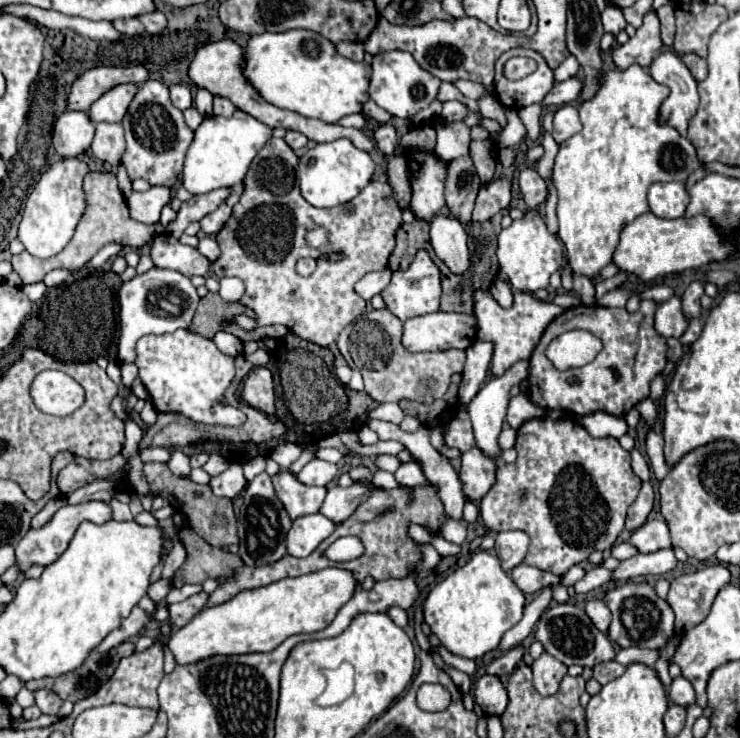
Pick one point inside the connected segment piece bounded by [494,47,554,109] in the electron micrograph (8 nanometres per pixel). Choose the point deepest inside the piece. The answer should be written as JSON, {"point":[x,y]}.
{"point":[532,89]}

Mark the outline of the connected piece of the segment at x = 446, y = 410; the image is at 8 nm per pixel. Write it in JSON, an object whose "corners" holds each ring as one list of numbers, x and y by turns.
{"corners":[[454,375,452,383,446,391,446,395,436,401,434,405,422,405,422,403,412,403,412,401,400,401,400,407,404,411,404,415,412,415,416,417,422,425,434,429,434,427,444,427,450,423,452,415,456,415,458,411,458,387,460,387,462,377]]}

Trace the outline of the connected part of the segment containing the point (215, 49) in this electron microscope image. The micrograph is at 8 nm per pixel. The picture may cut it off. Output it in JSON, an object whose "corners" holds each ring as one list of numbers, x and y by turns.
{"corners":[[222,39,222,41,216,41,216,43,208,43,204,47,200,47,196,51,196,57,192,59,190,63,190,69,188,69,188,75,190,79,198,85,198,87,204,87,208,89,212,95,220,95,220,97,226,97,230,99,238,109,246,111,248,115,256,117,258,121,266,123,268,127,284,127,284,129,294,129,294,131,300,131,304,133,308,139,316,141,316,143,326,143,326,141,336,141,336,139,348,139,352,141,356,147,364,149,364,151,372,151,374,149,374,141,360,129,354,129,354,127,340,127,340,125,332,125,332,123,324,123,320,119,310,119,310,117,302,117,294,111,284,111,284,109,278,109,274,107,272,103,264,101,262,95,252,87,252,83,244,77,244,49,232,41,232,39]]}

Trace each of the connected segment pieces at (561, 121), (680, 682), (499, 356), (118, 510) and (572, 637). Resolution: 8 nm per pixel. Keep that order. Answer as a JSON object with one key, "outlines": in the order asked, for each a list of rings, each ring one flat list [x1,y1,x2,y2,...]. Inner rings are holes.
{"outlines":[[[562,105,556,113,554,113,554,131,552,137,556,143,566,141,568,137,572,137,574,133,580,131,580,119,578,119,578,107,576,105]],[[676,677,668,689,668,699,680,707,694,705,696,695,694,695,692,683,688,683,688,679,684,679,684,677]],[[476,289,474,291,474,315,478,321,476,339,490,341,494,345,492,363,490,363,490,371,494,373,494,377,504,375,504,371,508,371,508,367,512,367,512,363,516,363,520,359,528,359,532,355,534,347,538,345,544,329,562,311,564,311,564,307,558,307,558,305,546,303,546,301,538,301,534,295,522,293,522,291,516,291,512,307,504,309,496,303,496,299,490,295,488,289]],[[112,499,108,503,110,503,112,511,114,511,114,517,112,517,114,521,132,521,134,519,134,515,130,513,130,509,128,509,126,503,120,503,118,499]],[[562,603,550,607,536,625,536,639,544,645,546,653,562,661,564,665,580,665,580,667,594,667,596,663,612,661,616,657,612,641,594,627,594,623,588,619,586,611,572,605,572,603]]]}

